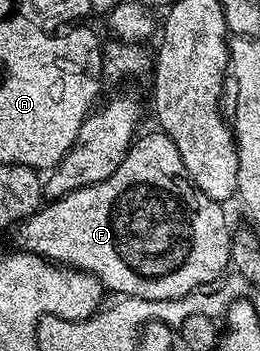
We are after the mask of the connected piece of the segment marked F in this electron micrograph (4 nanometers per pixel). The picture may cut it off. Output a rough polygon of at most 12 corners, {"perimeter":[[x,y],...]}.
{"perimeter":[[167,134],[47,201],[17,249],[127,298],[231,265],[223,203]]}

